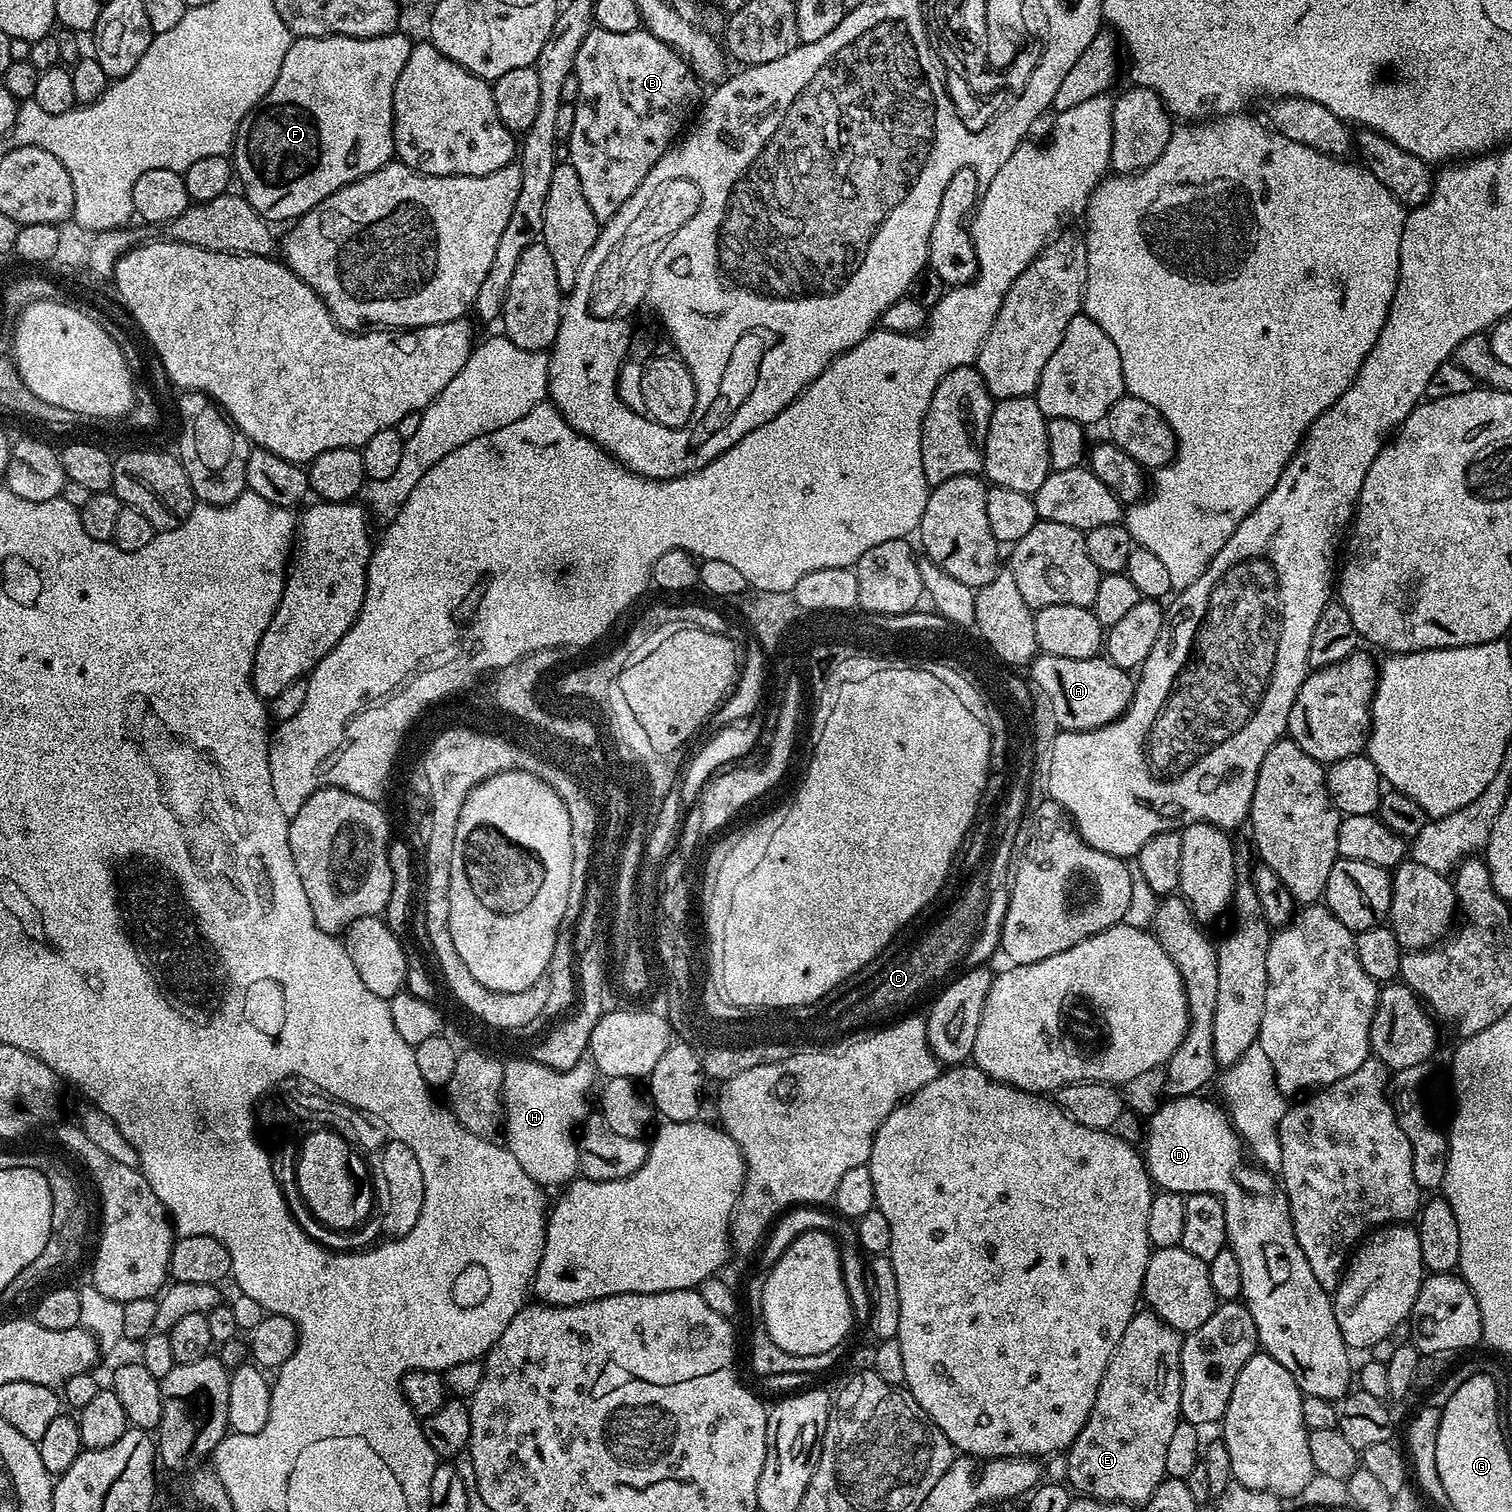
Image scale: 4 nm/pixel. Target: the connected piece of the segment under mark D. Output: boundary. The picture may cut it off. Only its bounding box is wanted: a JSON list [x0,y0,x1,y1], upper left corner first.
[1142,1094,1354,1402]

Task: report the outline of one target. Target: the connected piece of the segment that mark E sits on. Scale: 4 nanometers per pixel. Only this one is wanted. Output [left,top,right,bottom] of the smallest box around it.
[1066,1310,1182,1506]

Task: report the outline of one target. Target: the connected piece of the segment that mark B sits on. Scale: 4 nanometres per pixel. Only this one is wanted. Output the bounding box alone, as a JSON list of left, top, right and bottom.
[566,26,702,222]

